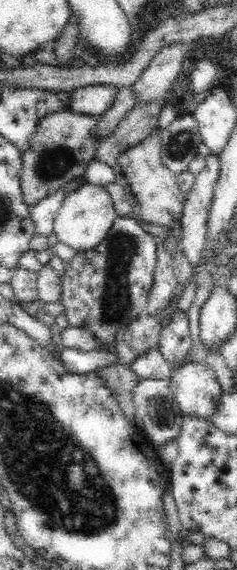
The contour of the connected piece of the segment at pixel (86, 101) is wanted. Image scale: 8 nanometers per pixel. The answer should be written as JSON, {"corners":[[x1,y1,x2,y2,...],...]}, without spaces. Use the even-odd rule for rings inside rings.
{"corners":[[111,84,88,85,71,92,68,109,72,113,102,116,112,107,119,87]]}

